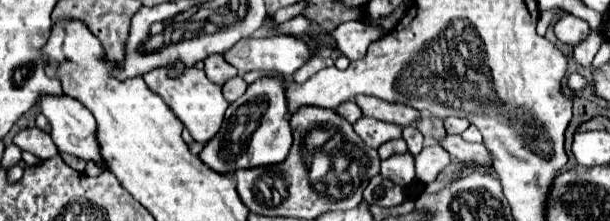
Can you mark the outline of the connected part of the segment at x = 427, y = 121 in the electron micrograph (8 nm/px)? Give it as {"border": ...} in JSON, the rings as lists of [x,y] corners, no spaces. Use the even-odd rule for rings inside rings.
{"border":[[[423,115],[415,127],[429,139],[443,139],[445,137],[445,129],[443,129],[443,121],[439,117],[431,117],[431,115]]]}

